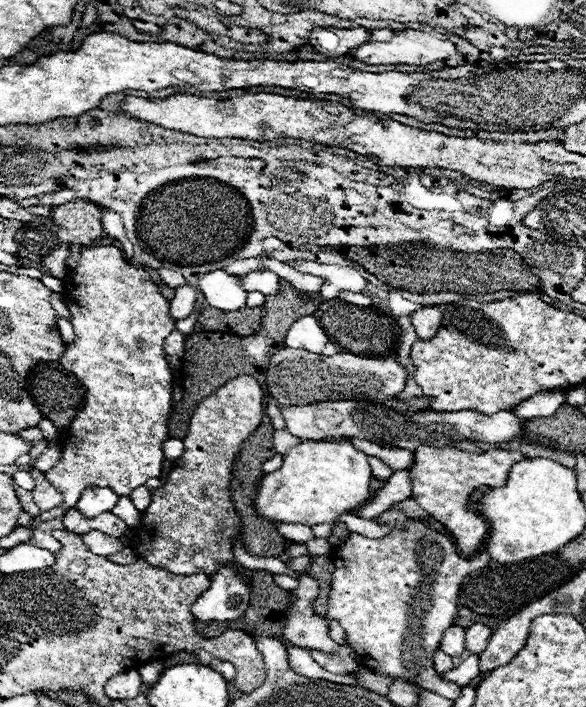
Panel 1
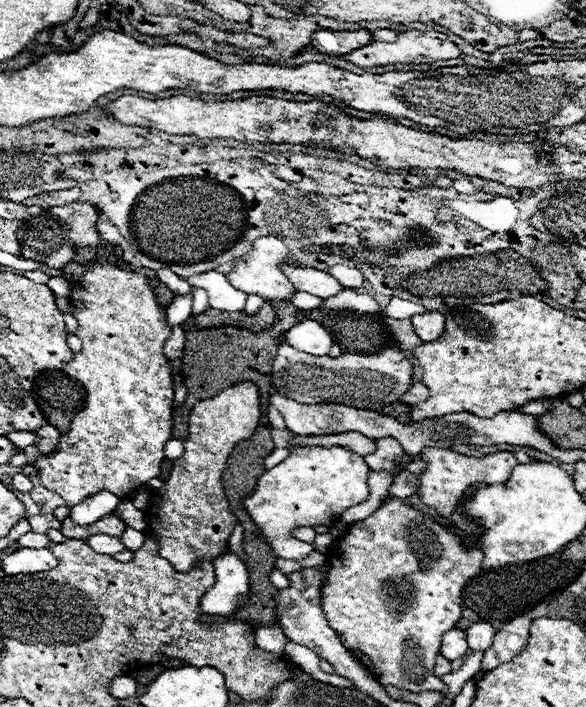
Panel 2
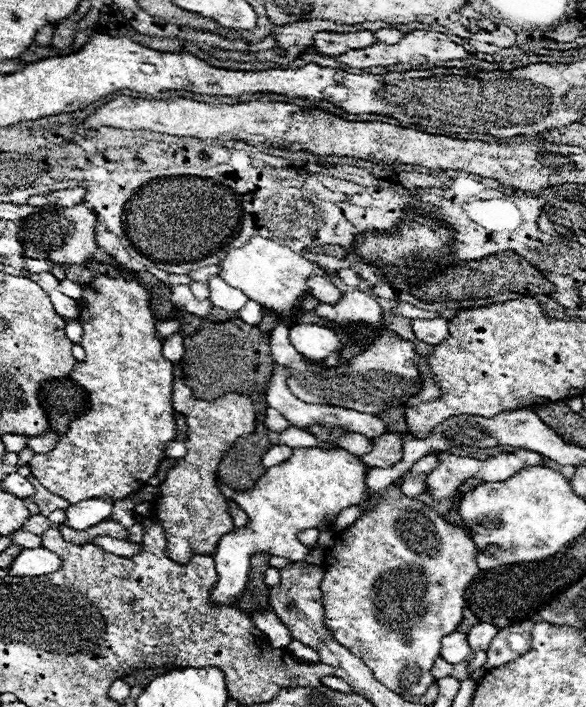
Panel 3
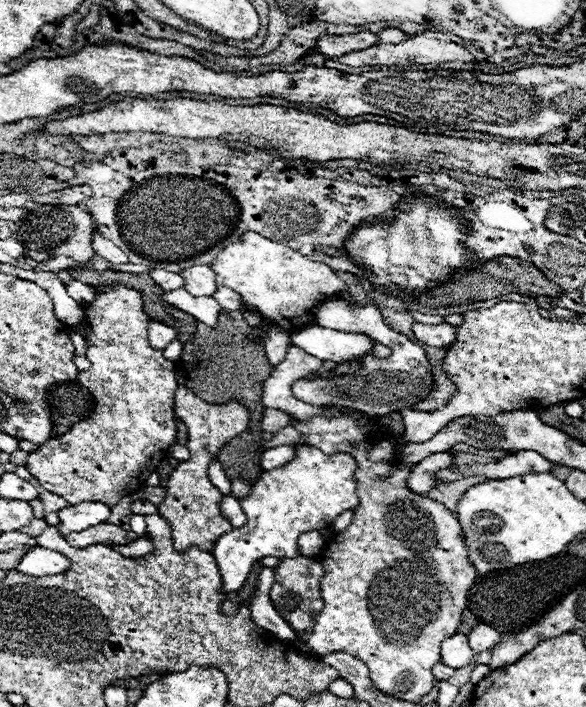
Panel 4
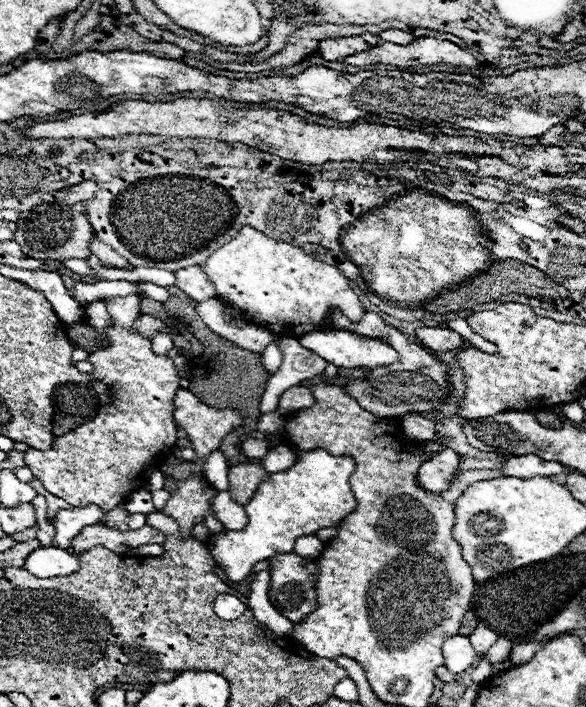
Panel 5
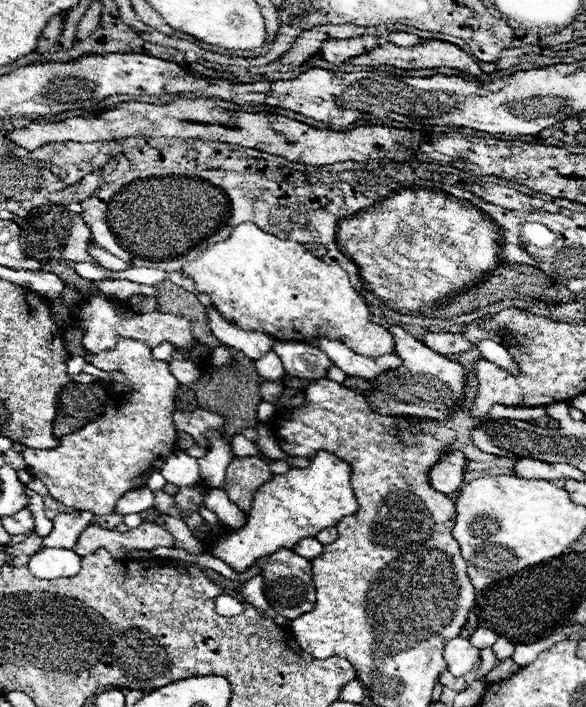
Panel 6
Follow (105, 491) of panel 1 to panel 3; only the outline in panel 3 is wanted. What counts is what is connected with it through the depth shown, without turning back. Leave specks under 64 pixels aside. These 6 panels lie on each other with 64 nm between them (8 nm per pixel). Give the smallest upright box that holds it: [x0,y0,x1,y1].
[66,498,114,530]

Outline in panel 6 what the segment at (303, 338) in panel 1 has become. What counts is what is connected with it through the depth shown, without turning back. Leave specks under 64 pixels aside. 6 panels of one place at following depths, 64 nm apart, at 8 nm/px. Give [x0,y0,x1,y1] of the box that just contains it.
[306,338,402,380]

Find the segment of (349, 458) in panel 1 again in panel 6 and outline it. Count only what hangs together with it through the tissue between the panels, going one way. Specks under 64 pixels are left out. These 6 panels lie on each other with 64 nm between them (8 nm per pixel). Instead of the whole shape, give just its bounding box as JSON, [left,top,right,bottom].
[212,452,358,574]

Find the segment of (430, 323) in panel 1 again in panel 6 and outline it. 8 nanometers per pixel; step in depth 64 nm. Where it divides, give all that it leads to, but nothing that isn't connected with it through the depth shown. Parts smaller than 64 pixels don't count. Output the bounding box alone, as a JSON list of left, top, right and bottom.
[420,332,472,356]

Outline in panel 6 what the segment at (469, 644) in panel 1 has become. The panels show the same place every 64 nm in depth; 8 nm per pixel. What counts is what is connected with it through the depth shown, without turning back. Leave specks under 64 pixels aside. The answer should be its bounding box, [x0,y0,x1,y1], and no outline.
[470,628,498,650]

